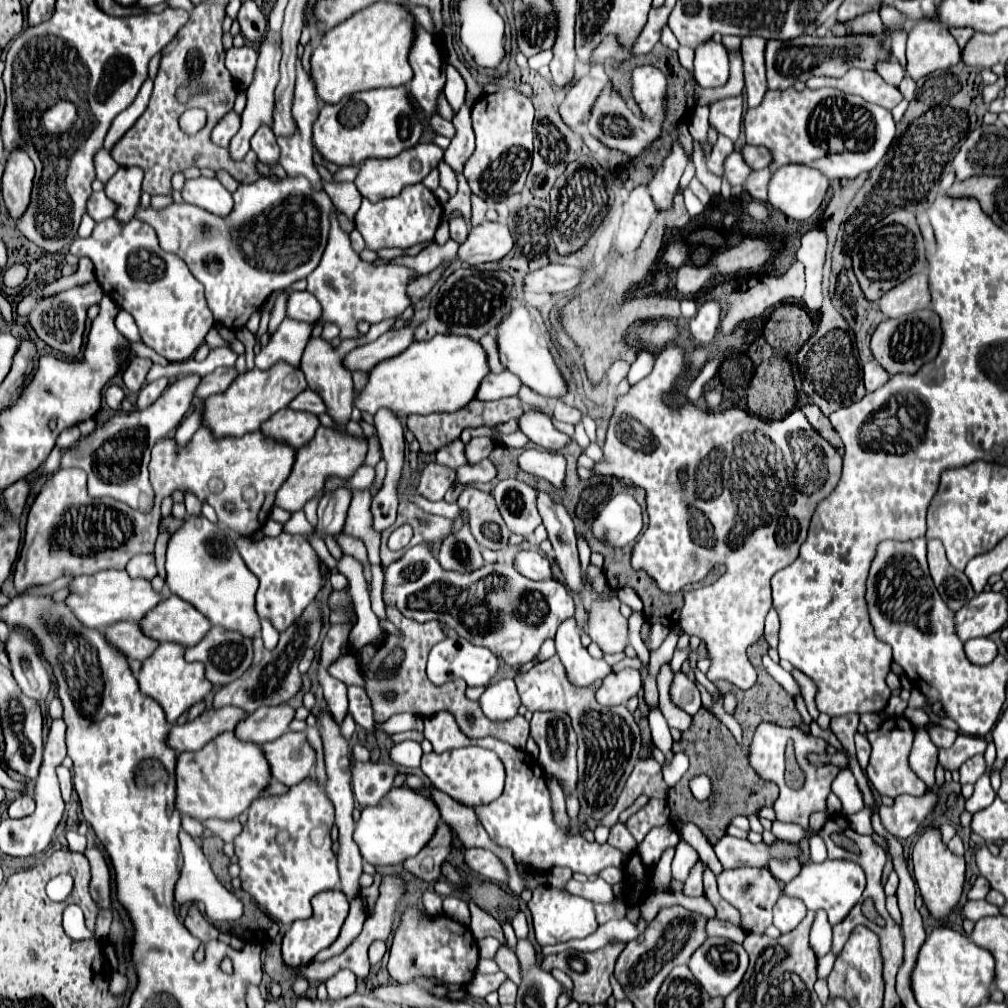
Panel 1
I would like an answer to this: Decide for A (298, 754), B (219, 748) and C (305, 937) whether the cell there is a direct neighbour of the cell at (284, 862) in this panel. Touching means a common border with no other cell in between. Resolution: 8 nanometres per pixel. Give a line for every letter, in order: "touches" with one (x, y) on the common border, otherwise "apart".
A: touches (300, 782)
B: touches (253, 802)
C: touches (311, 904)

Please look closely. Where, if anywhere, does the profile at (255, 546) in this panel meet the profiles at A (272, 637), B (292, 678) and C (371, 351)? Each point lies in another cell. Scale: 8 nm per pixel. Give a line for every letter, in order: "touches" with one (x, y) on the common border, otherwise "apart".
A: touches (271, 622)
B: touches (297, 617)
C: apart

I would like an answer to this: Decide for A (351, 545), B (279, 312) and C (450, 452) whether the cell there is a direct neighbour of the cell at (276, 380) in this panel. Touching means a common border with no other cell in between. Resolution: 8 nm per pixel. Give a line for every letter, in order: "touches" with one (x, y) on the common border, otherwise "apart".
A: apart
B: apart
C: apart

